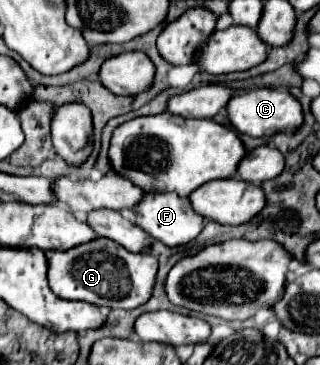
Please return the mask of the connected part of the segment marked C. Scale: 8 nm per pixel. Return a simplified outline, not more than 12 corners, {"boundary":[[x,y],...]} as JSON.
{"boundary":[[270,87],[238,91],[230,125],[270,137],[304,121],[298,99]]}

